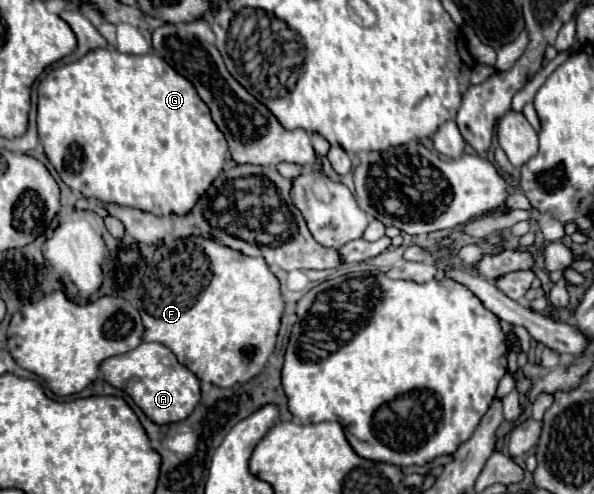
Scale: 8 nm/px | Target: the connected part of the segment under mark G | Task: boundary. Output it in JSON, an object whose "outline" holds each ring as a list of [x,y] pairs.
{"outline":[[[114,48],[92,50],[90,54],[82,56],[80,60],[76,60],[72,64],[58,66],[38,84],[38,136],[40,136],[40,142],[46,150],[46,156],[48,156],[50,164],[56,168],[60,178],[72,190],[78,190],[80,194],[84,194],[88,198],[98,198],[98,200],[104,200],[104,202],[116,202],[120,206],[140,208],[140,210],[152,212],[156,216],[162,216],[162,214],[168,214],[168,212],[188,214],[194,208],[194,204],[198,202],[198,198],[210,188],[214,178],[222,172],[224,158],[226,158],[226,152],[228,152],[226,138],[218,130],[218,126],[214,124],[214,120],[210,116],[210,108],[206,106],[206,102],[202,102],[202,98],[198,98],[198,92],[194,90],[194,86],[186,78],[182,78],[158,54],[134,56],[134,54],[122,54]]]}

